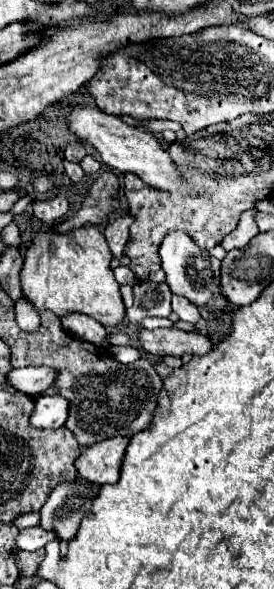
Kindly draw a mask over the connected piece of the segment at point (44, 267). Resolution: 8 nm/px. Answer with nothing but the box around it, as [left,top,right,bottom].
[24,227,126,327]

